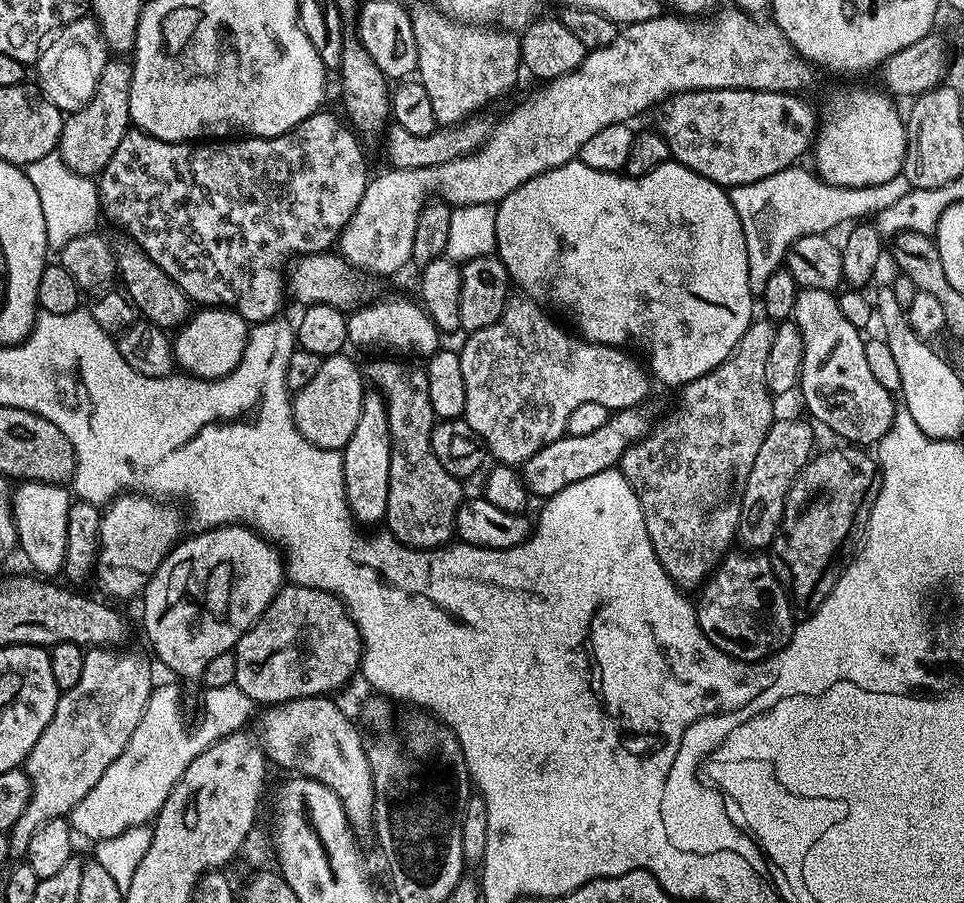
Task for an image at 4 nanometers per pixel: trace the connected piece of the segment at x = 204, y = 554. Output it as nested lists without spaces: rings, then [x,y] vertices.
[[[224,524],[220,528],[197,533],[197,536],[189,540],[181,539],[177,543],[142,593],[144,632],[157,658],[170,671],[177,672],[181,681],[199,681],[203,677],[204,667],[213,658],[233,651],[242,634],[252,629],[286,584],[286,560],[281,549],[271,540],[264,539],[255,528],[243,524]]]

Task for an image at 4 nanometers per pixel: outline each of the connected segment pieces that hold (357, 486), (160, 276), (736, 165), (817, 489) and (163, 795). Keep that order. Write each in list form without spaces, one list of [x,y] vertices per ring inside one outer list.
[[[375,390],[365,391],[362,414],[358,414],[358,426],[350,434],[350,442],[342,449],[344,461],[344,493],[352,519],[357,525],[376,524],[388,515],[388,495],[390,494],[390,454],[392,435],[388,421],[388,407],[383,396]]]
[[[123,234],[117,237],[117,240],[111,241],[111,246],[116,259],[118,280],[124,291],[130,294],[130,298],[134,298],[134,306],[138,306],[141,317],[165,330],[179,329],[192,315],[193,301],[189,300],[188,295],[174,283],[170,274],[159,268],[146,254],[146,250],[138,246],[138,242]]]
[[[715,88],[697,92],[677,92],[675,96],[659,105],[660,124],[658,131],[666,138],[675,163],[686,166],[708,180],[731,190],[770,178],[782,170],[793,167],[804,151],[813,147],[818,131],[818,112],[799,95],[791,92],[755,92],[745,88]]]
[[[840,446],[829,452],[817,451],[808,461],[798,478],[790,486],[790,494],[786,494],[786,506],[780,523],[780,533],[770,546],[772,568],[777,576],[792,579],[790,584],[790,603],[797,613],[811,614],[822,606],[822,602],[834,590],[840,573],[853,559],[858,545],[864,535],[864,527],[868,524],[870,510],[874,506],[874,498],[878,498],[880,489],[880,470],[875,455],[868,456],[863,447]]]
[[[157,683],[146,702],[142,722],[134,729],[126,750],[106,766],[106,774],[98,778],[98,786],[74,806],[70,814],[72,831],[77,837],[85,836],[89,842],[114,838],[122,830],[136,828],[140,824],[155,821],[160,807],[166,802],[170,790],[182,778],[186,766],[198,758],[216,740],[231,732],[241,731],[244,723],[254,716],[254,702],[235,684],[221,688],[209,688],[204,696],[204,717],[197,722],[196,728],[188,728],[184,712],[180,709],[179,683]]]

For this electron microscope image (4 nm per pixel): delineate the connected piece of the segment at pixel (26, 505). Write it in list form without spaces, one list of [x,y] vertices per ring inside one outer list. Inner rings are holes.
[[[25,480],[20,489],[12,492],[12,516],[16,519],[16,539],[19,551],[28,555],[28,560],[37,568],[41,577],[52,578],[64,567],[66,558],[66,522],[73,497],[67,487],[59,484],[43,484]]]

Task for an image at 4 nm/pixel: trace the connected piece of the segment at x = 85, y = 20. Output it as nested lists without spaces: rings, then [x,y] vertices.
[[[82,15],[64,25],[41,47],[40,57],[34,65],[35,83],[61,113],[77,112],[90,102],[94,86],[98,86],[98,78],[102,78],[102,66],[106,66],[109,58],[108,43],[102,38],[98,22],[91,15]]]

